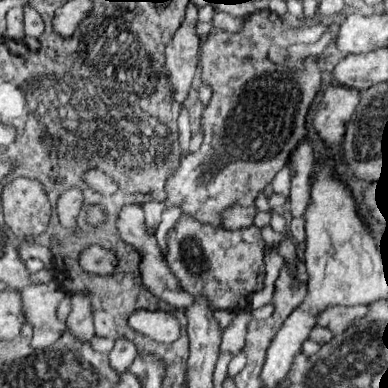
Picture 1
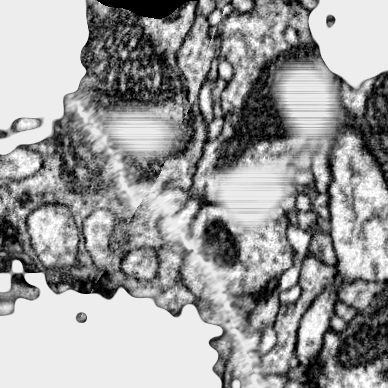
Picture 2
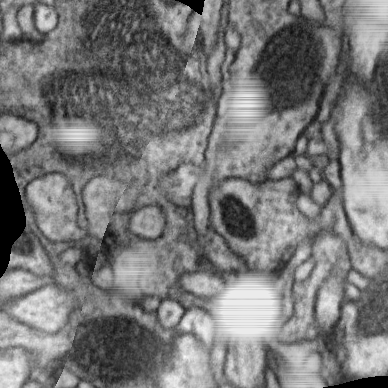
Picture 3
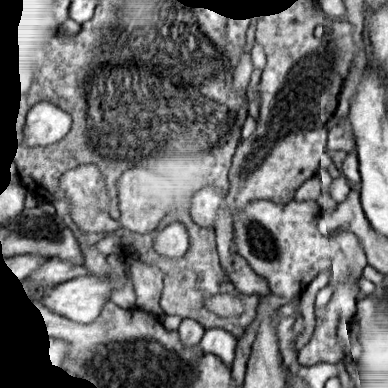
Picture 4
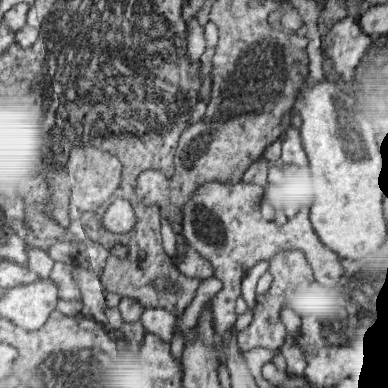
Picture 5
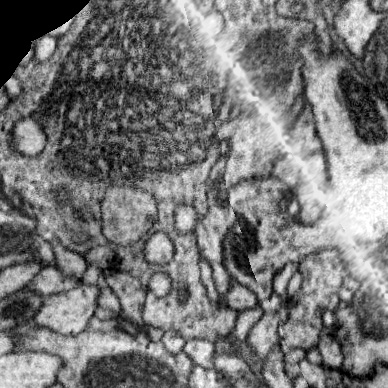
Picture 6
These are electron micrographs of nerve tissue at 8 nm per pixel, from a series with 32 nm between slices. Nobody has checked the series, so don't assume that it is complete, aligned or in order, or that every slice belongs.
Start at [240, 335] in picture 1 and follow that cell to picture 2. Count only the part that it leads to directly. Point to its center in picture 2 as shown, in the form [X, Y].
[268, 306]

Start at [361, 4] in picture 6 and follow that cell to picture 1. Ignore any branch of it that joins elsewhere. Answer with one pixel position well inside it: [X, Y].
[339, 105]

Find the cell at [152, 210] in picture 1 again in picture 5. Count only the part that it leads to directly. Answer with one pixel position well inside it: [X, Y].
[256, 69]

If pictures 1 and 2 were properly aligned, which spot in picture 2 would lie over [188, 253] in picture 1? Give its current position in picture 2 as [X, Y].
[213, 236]

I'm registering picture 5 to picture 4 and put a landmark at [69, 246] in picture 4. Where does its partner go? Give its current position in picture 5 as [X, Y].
[18, 252]

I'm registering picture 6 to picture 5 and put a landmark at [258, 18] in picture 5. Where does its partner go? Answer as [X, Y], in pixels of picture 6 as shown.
[264, 6]

